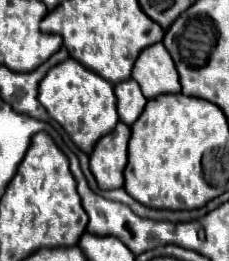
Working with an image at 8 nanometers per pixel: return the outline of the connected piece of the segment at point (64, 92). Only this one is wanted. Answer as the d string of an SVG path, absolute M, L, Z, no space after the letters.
M66 59L62 65L56 65L46 73L38 87L38 101L48 111L48 115L62 125L80 151L86 155L92 153L94 145L108 133L114 131L118 119L116 113L116 95L114 85L104 81L100 75L82 67L74 59Z

